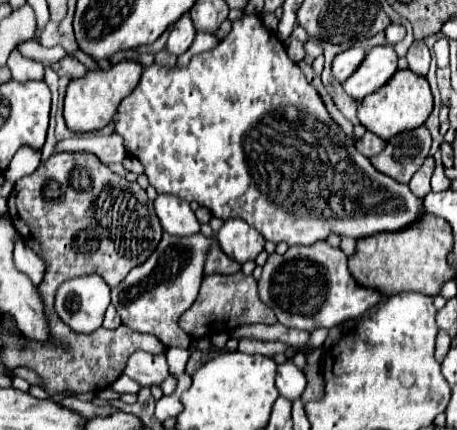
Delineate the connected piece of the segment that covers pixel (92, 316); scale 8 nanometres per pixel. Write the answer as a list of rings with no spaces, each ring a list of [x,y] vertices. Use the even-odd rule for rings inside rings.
[[[86,275],[64,281],[54,299],[56,315],[74,331],[74,333],[92,333],[102,325],[106,307],[110,305],[110,287],[98,275]]]

